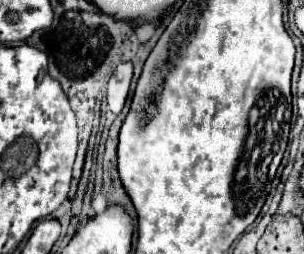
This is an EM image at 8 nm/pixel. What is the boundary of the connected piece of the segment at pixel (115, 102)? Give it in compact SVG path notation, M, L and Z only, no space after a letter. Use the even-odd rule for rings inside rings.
M122 63L116 67L114 75L108 81L108 93L106 93L106 101L108 101L108 109L116 115L120 115L120 111L124 109L124 103L130 95L130 83L132 83L132 73L134 67L132 63Z

